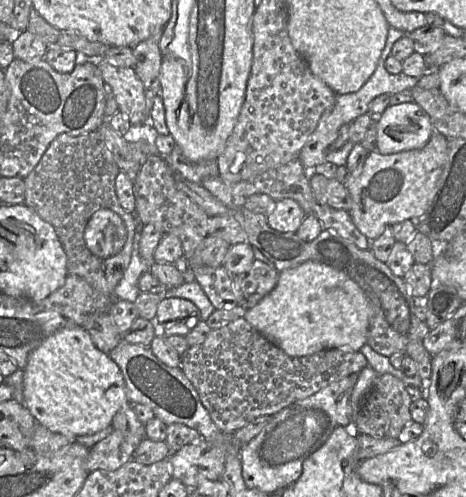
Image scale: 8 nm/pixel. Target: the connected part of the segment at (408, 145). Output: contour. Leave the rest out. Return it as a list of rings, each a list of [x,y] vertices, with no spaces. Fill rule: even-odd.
[[[415,102],[389,106],[376,117],[377,149],[388,155],[424,147],[434,133],[425,110]]]

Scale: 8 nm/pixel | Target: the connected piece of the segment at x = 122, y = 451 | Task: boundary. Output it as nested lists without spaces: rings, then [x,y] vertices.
[[[114,430],[109,436],[89,449],[86,469],[89,473],[96,470],[113,471],[133,459],[135,448],[123,434]]]

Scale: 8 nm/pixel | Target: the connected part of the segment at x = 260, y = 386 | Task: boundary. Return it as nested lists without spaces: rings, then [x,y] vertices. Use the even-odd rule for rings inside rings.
[[[244,318],[212,329],[202,344],[190,346],[181,355],[180,364],[212,421],[229,435],[255,418],[274,415],[367,366],[368,361],[360,351],[325,349],[309,356],[291,357]]]

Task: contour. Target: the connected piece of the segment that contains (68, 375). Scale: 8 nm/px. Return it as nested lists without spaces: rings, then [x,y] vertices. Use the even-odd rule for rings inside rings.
[[[82,327],[63,328],[33,350],[23,369],[23,404],[41,425],[69,436],[91,435],[112,425],[119,409],[129,403],[119,366],[93,343]]]

